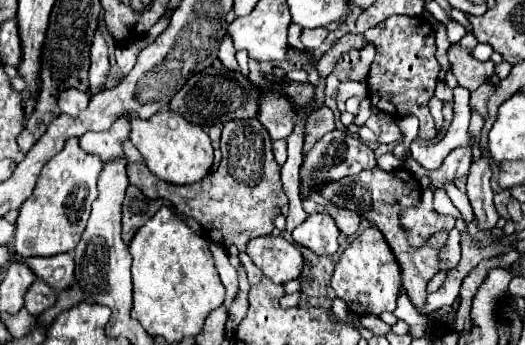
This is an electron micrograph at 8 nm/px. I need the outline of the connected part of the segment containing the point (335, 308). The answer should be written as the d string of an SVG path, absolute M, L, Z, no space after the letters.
M334 299L331 306L332 312L338 316L340 319L344 320L347 323L353 324L355 326L360 325L359 320L353 320L349 315L348 307L345 302L340 299Z

